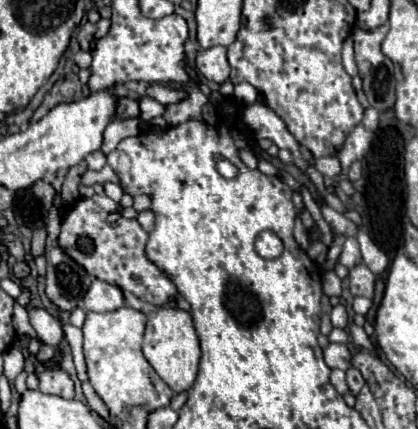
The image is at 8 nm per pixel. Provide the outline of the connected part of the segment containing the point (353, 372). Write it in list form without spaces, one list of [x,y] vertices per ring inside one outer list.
[[[350,368],[350,370],[346,370],[346,381],[348,386],[350,386],[350,392],[352,392],[354,396],[358,396],[360,388],[362,388],[366,383],[362,377],[362,374],[360,374],[356,368]]]

